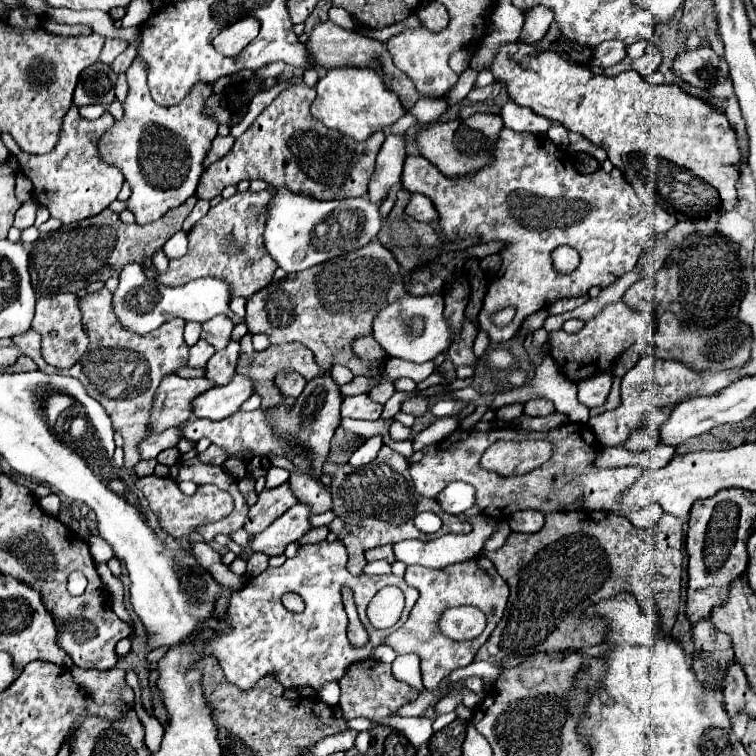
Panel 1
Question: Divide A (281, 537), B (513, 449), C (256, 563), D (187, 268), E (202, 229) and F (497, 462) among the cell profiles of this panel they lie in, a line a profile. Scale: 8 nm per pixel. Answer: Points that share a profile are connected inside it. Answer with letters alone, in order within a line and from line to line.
A
B F
C
D E

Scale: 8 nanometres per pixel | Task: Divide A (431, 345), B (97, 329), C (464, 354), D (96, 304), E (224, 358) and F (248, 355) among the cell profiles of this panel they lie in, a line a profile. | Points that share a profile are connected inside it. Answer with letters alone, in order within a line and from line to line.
A
B D
C
E
F

